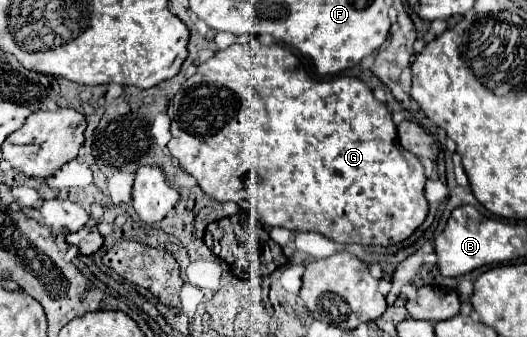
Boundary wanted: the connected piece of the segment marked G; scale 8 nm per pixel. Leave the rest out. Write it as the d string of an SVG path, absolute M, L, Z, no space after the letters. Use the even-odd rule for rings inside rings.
M253 39L251 43L235 43L223 51L217 51L209 61L201 63L197 67L197 73L193 77L189 77L185 81L185 85L177 91L177 95L171 99L169 103L169 117L171 117L171 141L167 145L169 153L179 161L179 167L183 171L187 171L189 175L193 175L199 183L199 187L209 193L211 197L215 197L217 201L235 201L243 211L247 211L249 215L256 215L260 223L267 227L285 227L289 231L317 231L337 243L363 243L363 245L393 245L393 243L401 243L405 241L427 217L427 199L425 199L425 169L419 161L419 157L415 157L413 153L405 151L403 147L399 147L397 143L397 127L391 119L389 109L385 107L385 103L377 101L371 93L371 89L357 77L345 77L345 75L337 75L337 77L329 77L329 79L317 79L307 75L303 69L287 69L287 49L281 45L263 45L257 39ZM245 171L255 171L255 173L265 173L265 171L273 171L273 195L271 195L271 203L269 203L269 183L265 183L265 179L247 179ZM245 189L247 193L259 195L259 199L249 199L245 197Z

